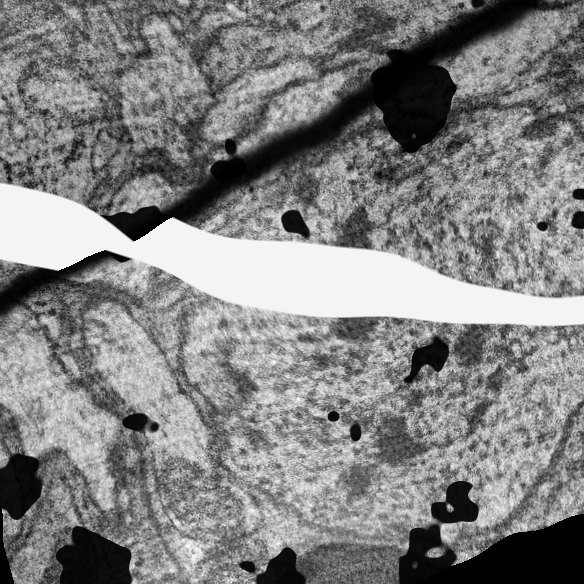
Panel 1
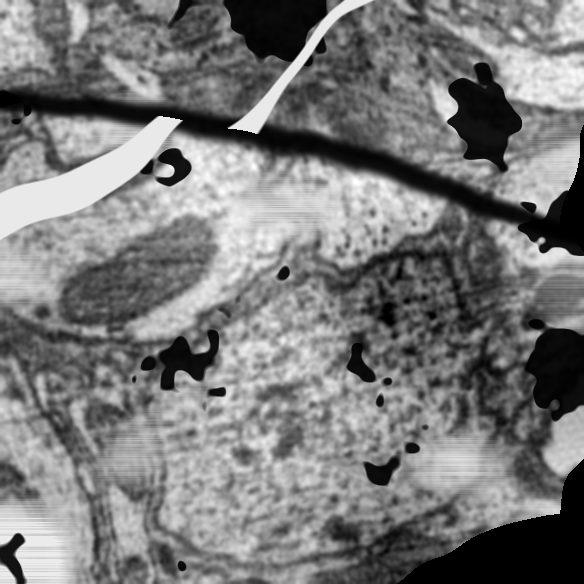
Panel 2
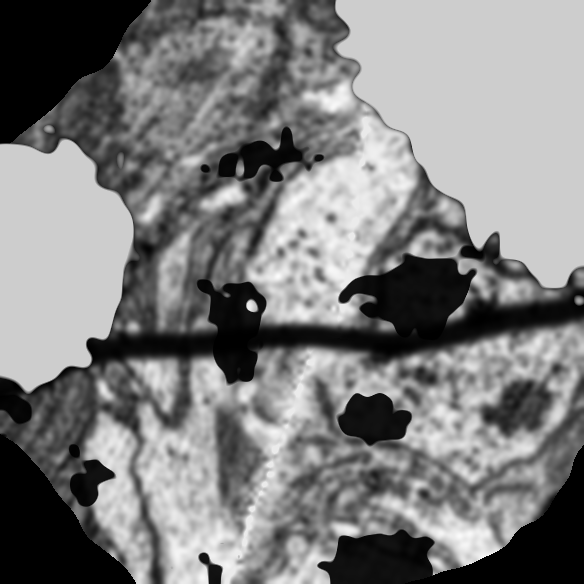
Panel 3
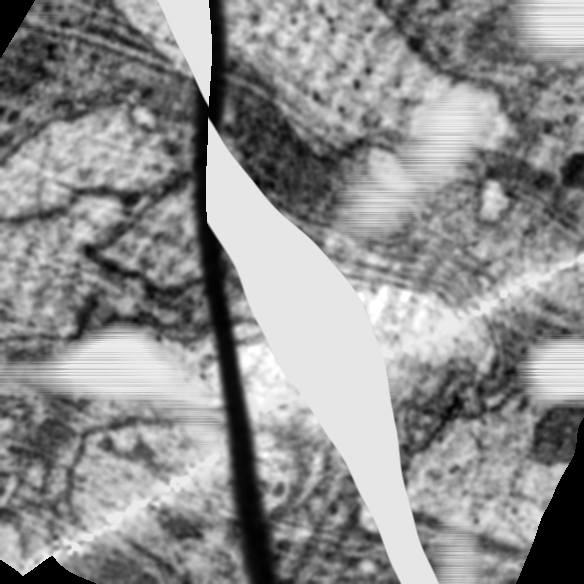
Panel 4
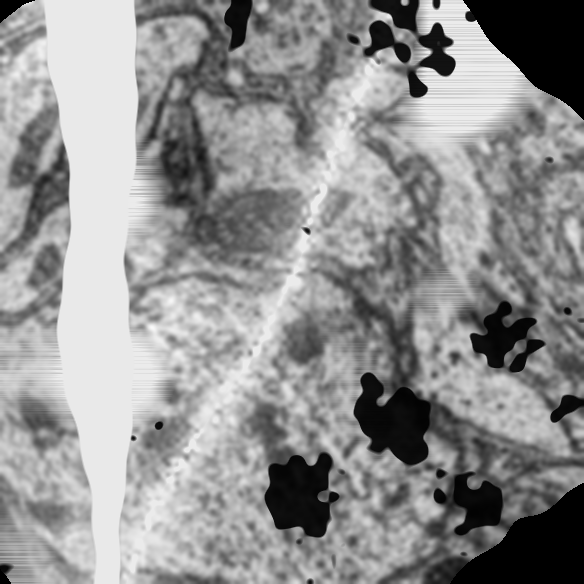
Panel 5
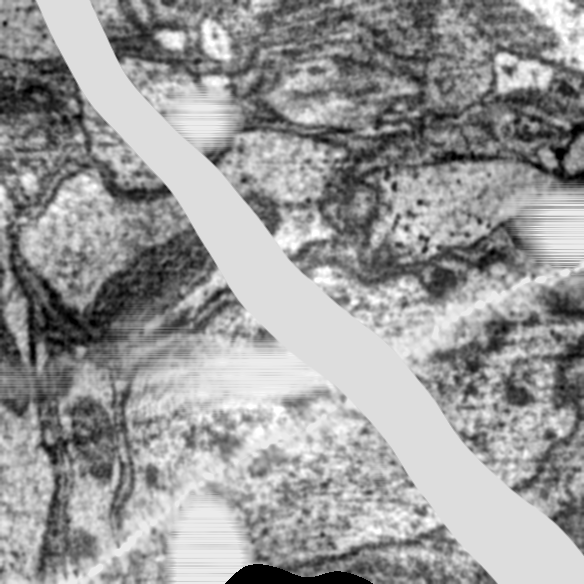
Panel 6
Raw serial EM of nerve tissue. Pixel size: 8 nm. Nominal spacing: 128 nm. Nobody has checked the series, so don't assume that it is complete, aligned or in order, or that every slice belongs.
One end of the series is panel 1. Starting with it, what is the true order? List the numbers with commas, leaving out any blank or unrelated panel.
1, 5, 6, 2, 3, 4

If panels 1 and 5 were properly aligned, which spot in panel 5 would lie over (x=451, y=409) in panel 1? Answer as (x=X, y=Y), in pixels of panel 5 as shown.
(x=206, y=458)

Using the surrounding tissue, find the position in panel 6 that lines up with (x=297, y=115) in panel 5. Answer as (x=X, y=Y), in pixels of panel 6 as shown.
(x=100, y=167)

